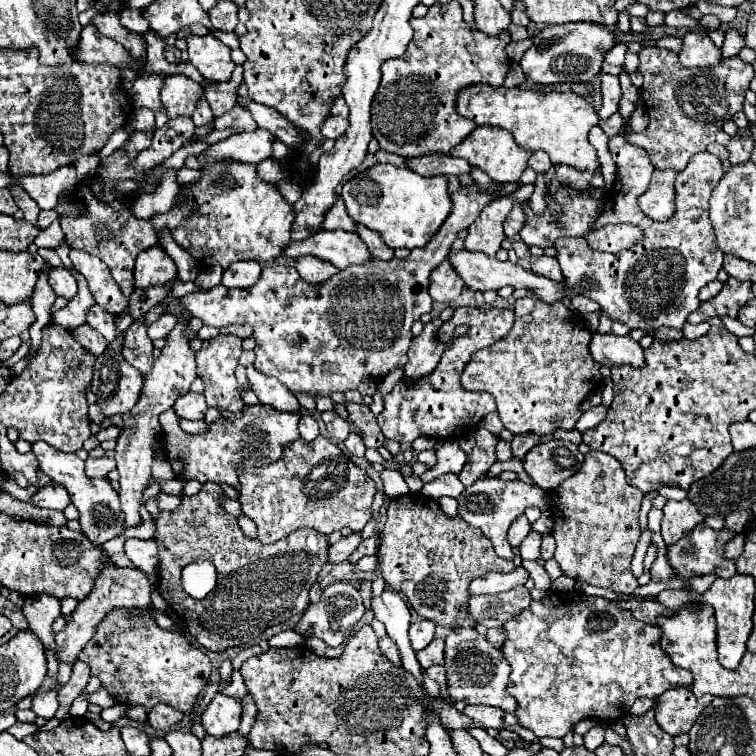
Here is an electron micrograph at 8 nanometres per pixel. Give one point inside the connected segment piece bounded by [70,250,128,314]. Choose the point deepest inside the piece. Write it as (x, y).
(104, 289)

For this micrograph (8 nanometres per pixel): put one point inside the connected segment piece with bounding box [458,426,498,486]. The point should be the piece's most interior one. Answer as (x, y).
(482, 457)

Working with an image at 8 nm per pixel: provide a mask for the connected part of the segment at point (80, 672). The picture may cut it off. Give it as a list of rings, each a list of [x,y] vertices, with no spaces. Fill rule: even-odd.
[[[76,662],[74,668],[72,668],[72,676],[70,680],[60,688],[58,692],[58,710],[56,710],[56,718],[58,720],[64,720],[68,714],[70,714],[70,706],[72,706],[72,700],[84,692],[86,684],[90,680],[90,668],[84,664],[84,662]]]

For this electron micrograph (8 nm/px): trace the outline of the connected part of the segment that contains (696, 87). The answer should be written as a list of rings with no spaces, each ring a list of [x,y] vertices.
[[[644,46],[638,56],[638,70],[644,76],[642,98],[650,124],[644,132],[628,134],[626,138],[636,146],[646,148],[656,168],[682,172],[694,154],[704,152],[706,146],[714,142],[714,136],[722,130],[724,122],[744,108],[744,94],[754,78],[754,68],[738,56],[720,60],[710,68],[684,68],[678,62],[678,54],[656,46]]]

